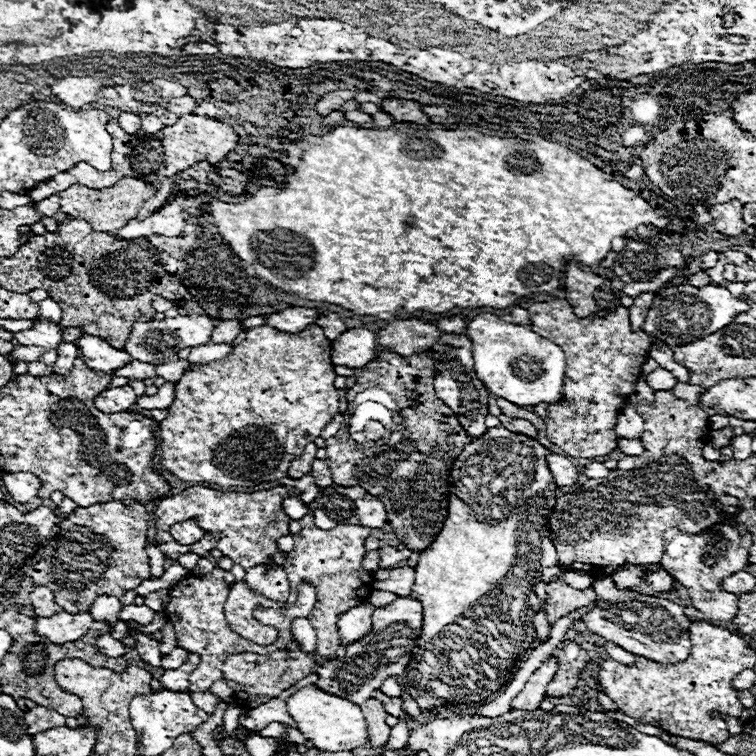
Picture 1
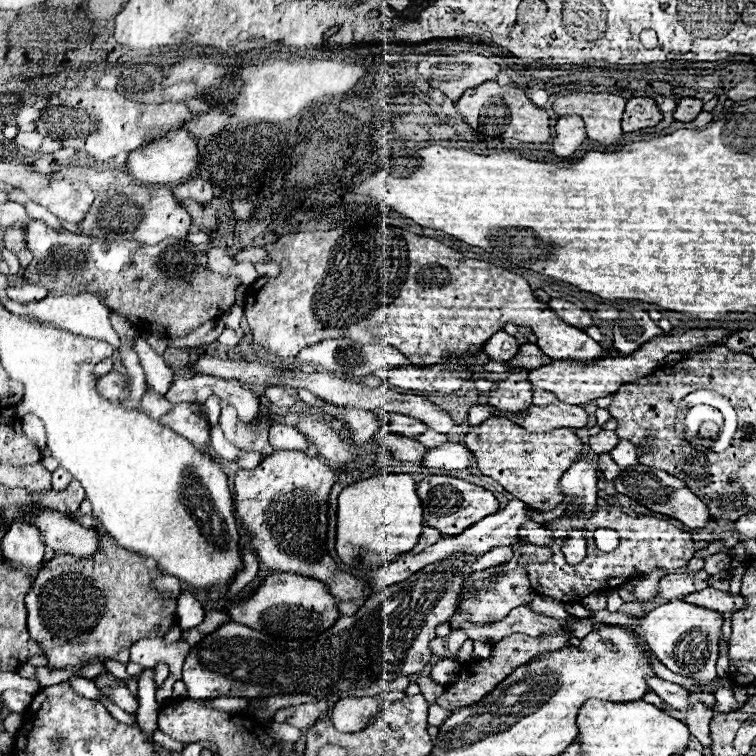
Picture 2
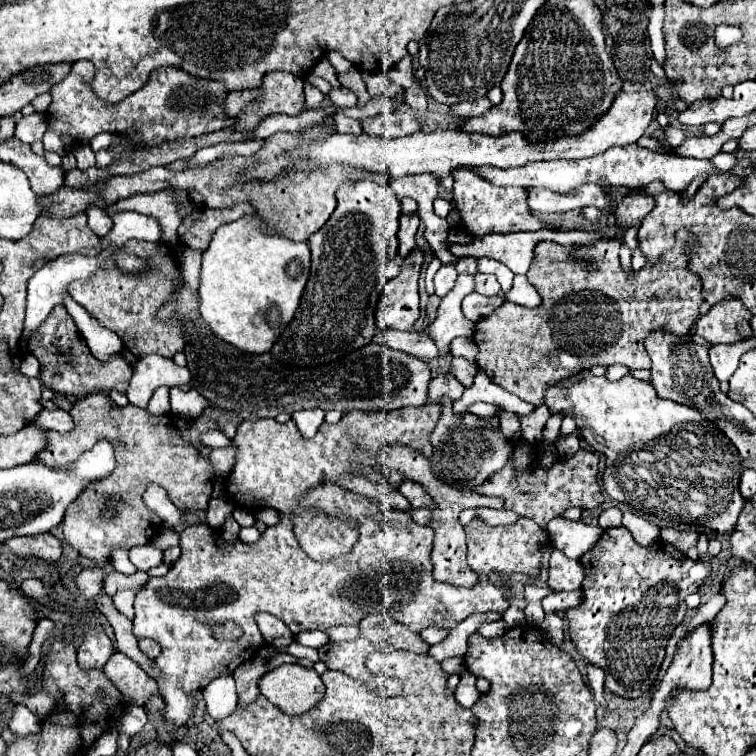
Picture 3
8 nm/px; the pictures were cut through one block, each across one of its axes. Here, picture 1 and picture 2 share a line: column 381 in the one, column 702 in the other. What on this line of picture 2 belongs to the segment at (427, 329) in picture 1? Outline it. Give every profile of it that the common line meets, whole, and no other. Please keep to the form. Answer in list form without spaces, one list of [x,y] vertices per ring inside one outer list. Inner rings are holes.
[[[724,324],[720,328],[706,328],[706,330],[688,330],[680,336],[658,336],[654,340],[650,340],[648,344],[644,344],[642,348],[638,348],[632,354],[620,354],[620,352],[606,352],[606,356],[594,364],[570,364],[570,362],[552,362],[548,366],[542,366],[538,370],[530,370],[528,372],[528,382],[532,388],[542,388],[546,392],[556,394],[556,398],[560,402],[572,404],[572,406],[580,406],[588,400],[596,400],[608,394],[618,392],[618,388],[626,382],[632,382],[636,378],[642,378],[650,372],[654,372],[656,368],[662,366],[662,360],[670,354],[670,352],[690,352],[696,346],[704,346],[704,344],[712,344],[722,340],[724,336],[728,336],[732,330],[740,330],[740,326],[732,326],[732,324]]]

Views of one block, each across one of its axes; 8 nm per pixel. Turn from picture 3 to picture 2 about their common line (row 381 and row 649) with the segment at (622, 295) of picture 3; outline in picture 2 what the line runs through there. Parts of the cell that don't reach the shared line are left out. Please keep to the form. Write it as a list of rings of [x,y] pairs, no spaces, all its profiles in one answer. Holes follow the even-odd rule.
[[[560,632],[560,634],[542,634],[542,636],[522,636],[522,634],[506,636],[506,638],[502,638],[500,642],[496,642],[492,646],[492,656],[490,658],[480,660],[480,662],[466,662],[466,664],[462,664],[458,680],[454,684],[450,684],[444,690],[442,696],[438,696],[436,704],[442,706],[448,712],[452,712],[454,708],[460,708],[460,706],[476,704],[478,700],[482,700],[482,696],[486,696],[486,692],[494,690],[510,672],[514,672],[514,668],[526,664],[534,656],[568,648],[570,640],[572,640],[572,636],[566,634],[566,632]]]

